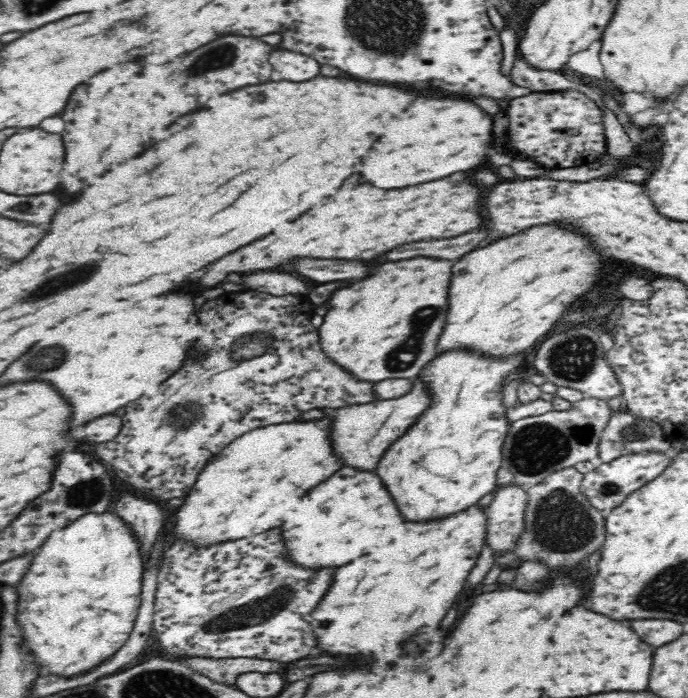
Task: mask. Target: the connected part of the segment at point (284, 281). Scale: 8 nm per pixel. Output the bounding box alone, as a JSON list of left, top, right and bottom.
[222,270,308,296]

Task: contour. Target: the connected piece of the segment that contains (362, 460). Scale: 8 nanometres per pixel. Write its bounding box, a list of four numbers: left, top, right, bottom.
[328,380,430,470]

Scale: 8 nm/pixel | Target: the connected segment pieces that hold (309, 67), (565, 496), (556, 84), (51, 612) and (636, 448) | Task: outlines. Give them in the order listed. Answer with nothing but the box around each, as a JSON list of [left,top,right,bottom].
[[270,50,318,82],[495,466,605,568],[506,55,587,92],[19,511,144,676],[597,410,671,463]]

